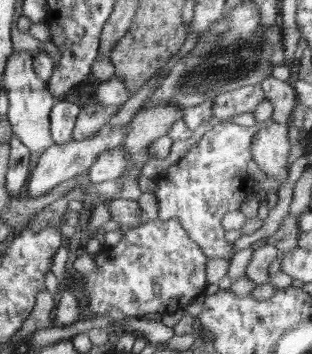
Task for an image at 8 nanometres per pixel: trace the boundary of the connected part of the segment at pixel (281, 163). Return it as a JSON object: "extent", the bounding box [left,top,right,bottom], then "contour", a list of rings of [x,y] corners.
{"extent":[251,122,291,181],"contour":[[[273,122],[268,127],[259,128],[255,132],[253,144],[251,144],[251,155],[255,163],[266,173],[267,177],[284,181],[288,178],[288,156],[291,149],[289,135],[287,134],[289,124]]]}

